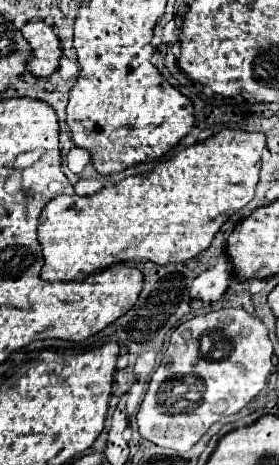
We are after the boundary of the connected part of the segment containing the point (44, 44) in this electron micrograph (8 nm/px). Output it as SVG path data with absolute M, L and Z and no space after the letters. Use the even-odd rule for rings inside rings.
M42 21L38 23L26 23L22 27L24 39L30 43L32 59L28 61L28 71L34 77L50 77L60 63L60 41L54 33L54 29Z

